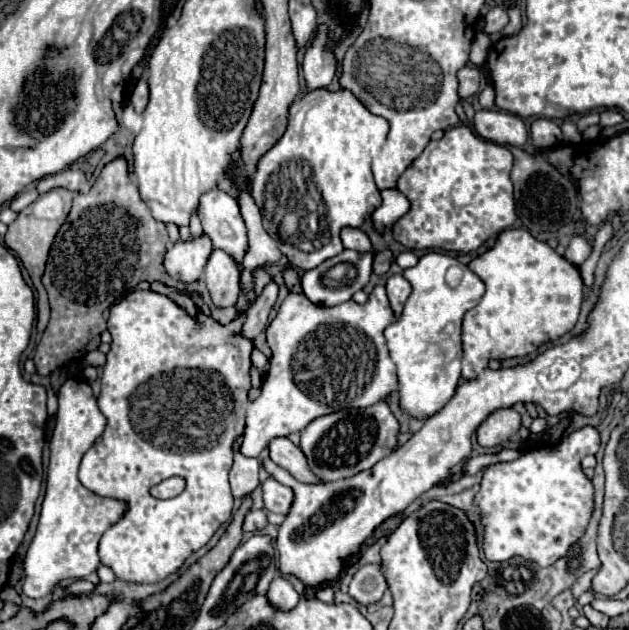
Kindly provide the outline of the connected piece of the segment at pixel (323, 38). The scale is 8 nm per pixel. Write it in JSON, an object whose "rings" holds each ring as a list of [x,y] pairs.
{"rings":[[[321,27],[303,59],[303,75],[309,89],[327,87],[335,77],[335,55],[327,43],[327,27]]]}

